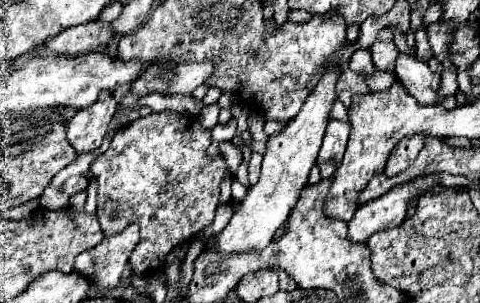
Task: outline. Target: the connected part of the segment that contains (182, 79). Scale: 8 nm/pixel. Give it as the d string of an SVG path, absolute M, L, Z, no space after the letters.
M180 63L174 67L174 79L170 81L170 95L192 95L192 91L206 81L214 63Z

